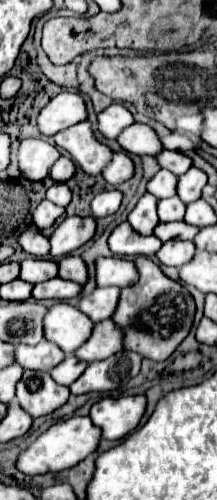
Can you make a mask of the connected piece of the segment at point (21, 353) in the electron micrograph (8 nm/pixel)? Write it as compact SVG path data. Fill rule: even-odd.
M42 340L36 346L16 346L16 362L24 370L34 370L34 372L50 372L54 366L58 366L66 354L54 346L48 340Z

